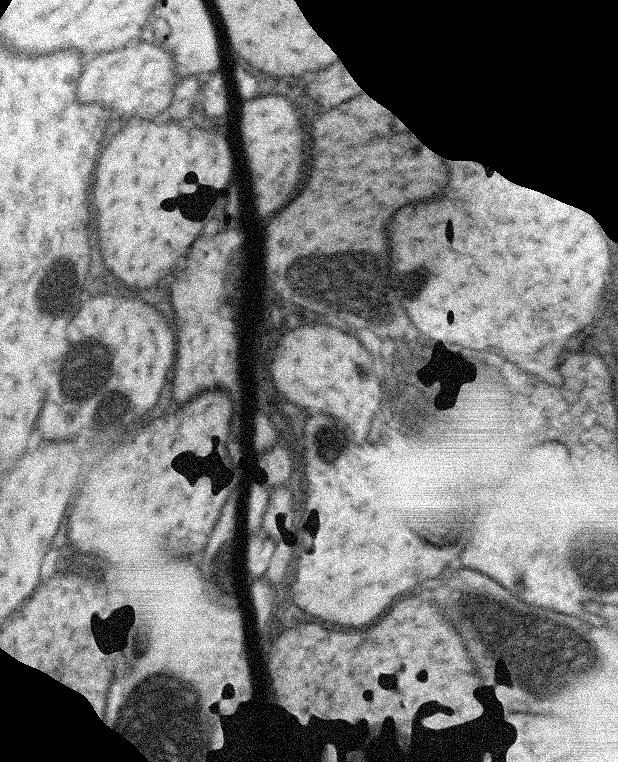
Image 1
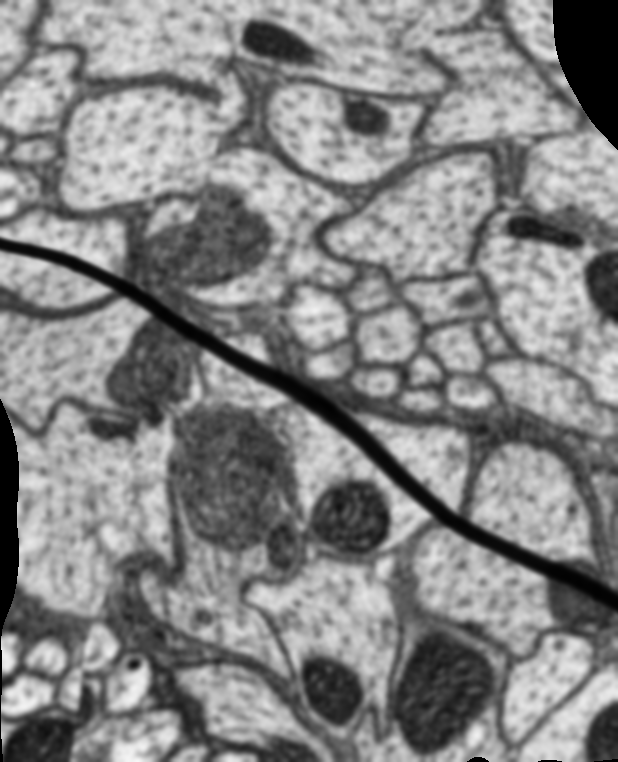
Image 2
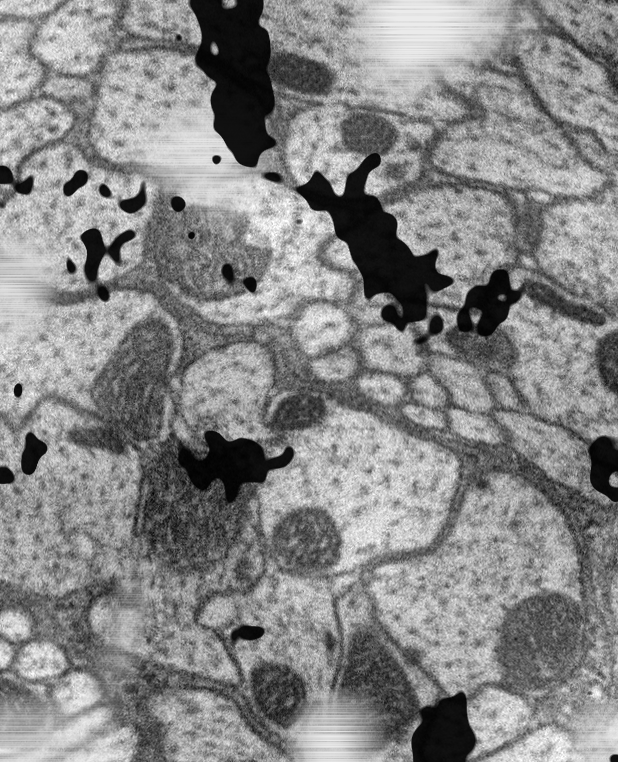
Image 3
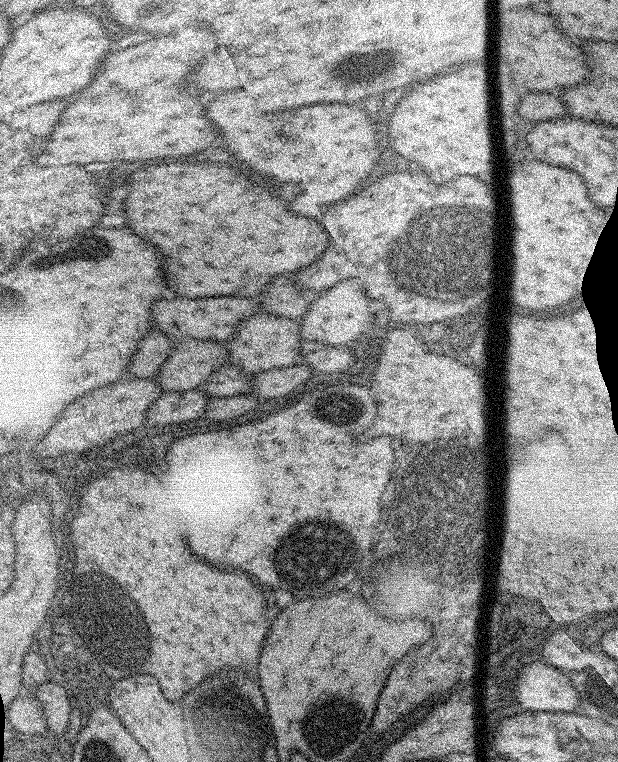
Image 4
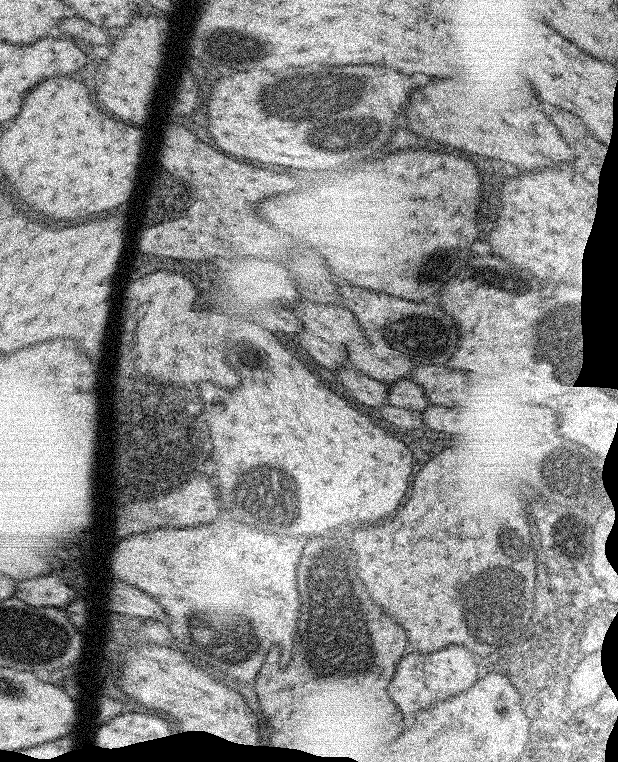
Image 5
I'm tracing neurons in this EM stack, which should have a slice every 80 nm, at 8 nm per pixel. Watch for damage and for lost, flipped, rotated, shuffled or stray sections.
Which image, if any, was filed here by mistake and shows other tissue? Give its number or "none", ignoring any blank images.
none

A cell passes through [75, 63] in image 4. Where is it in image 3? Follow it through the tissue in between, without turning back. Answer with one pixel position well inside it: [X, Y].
[576, 90]

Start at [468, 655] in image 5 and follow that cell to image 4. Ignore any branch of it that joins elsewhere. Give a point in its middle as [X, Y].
[156, 726]

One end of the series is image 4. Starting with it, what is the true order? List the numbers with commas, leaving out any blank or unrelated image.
4, 2, 3, 1, 5

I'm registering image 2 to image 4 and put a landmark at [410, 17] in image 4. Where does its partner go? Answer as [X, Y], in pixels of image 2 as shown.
[193, 24]

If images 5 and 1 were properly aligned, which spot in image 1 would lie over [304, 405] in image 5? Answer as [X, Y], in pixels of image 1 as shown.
[333, 494]

